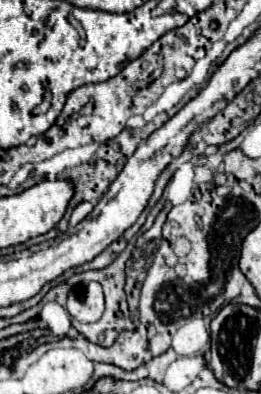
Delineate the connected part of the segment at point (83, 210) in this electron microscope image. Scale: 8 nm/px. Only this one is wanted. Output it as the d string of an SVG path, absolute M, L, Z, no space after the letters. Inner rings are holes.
M82 202L82 204L78 204L76 208L74 208L74 212L72 212L72 216L70 216L70 228L72 226L76 226L78 222L82 222L90 212L92 212L92 204L90 202Z

